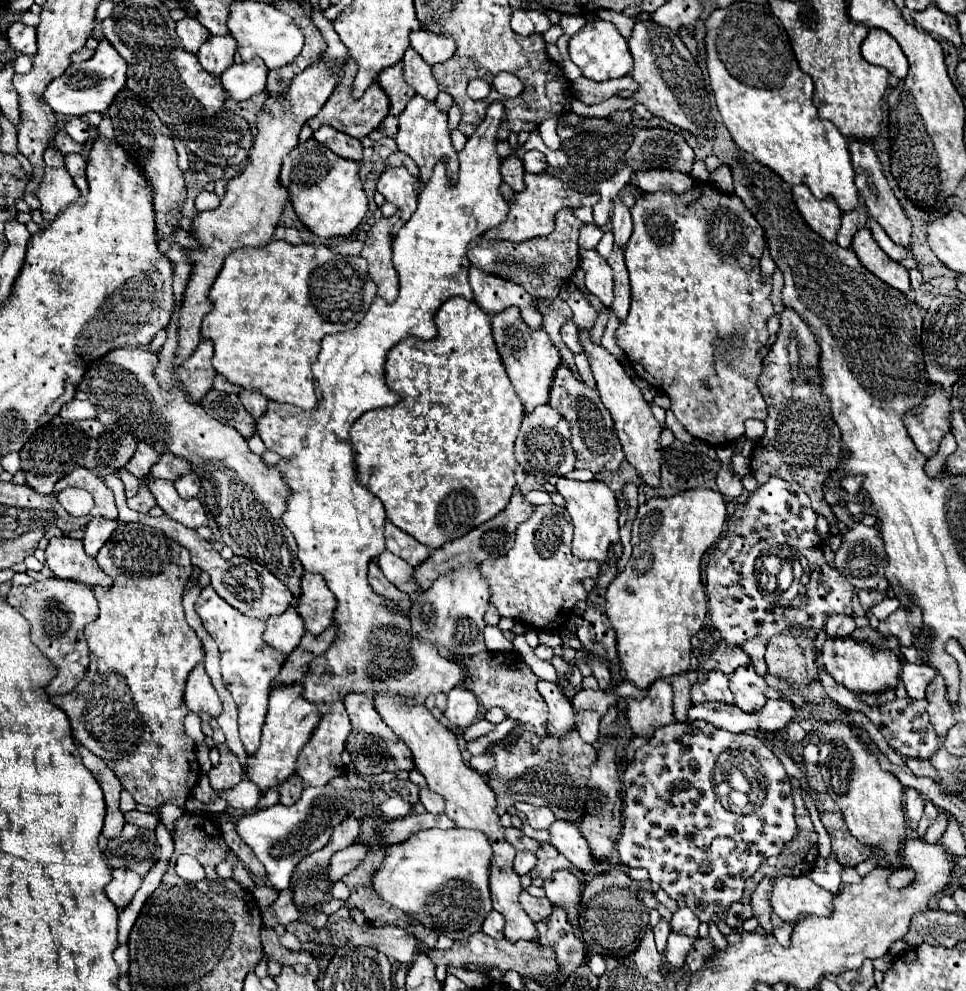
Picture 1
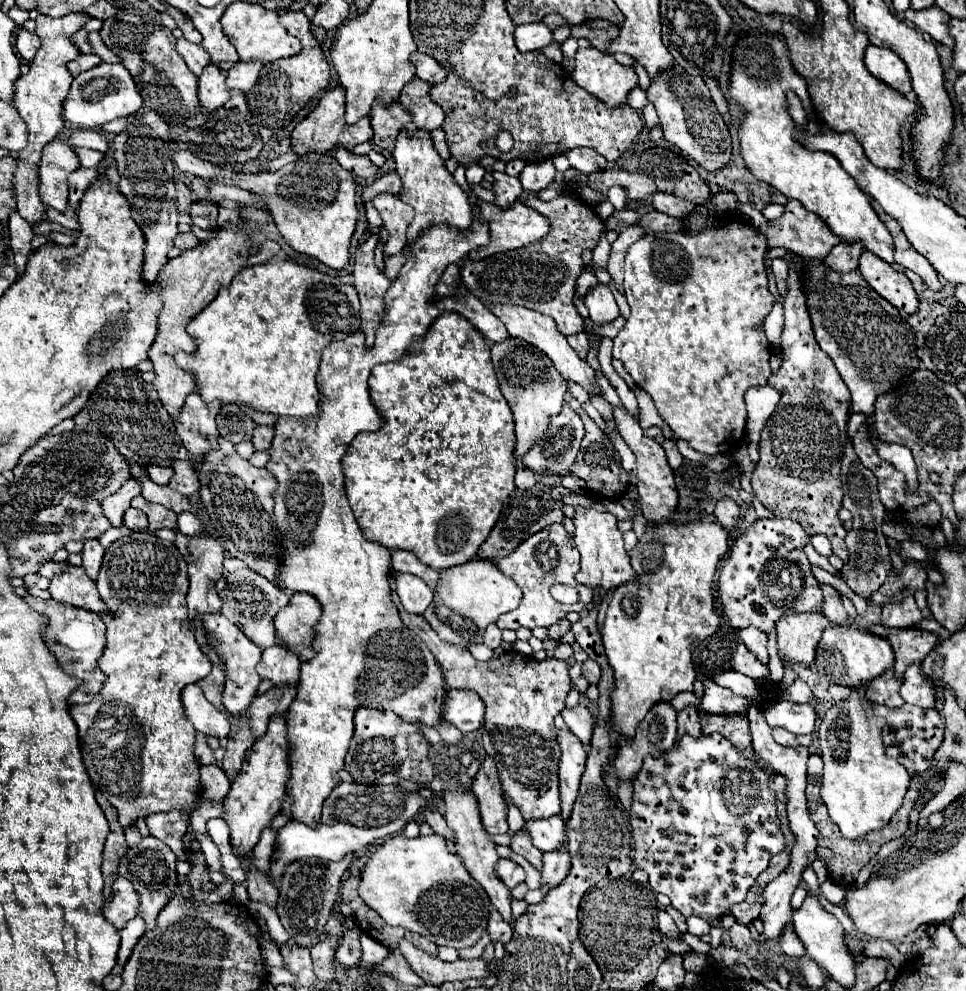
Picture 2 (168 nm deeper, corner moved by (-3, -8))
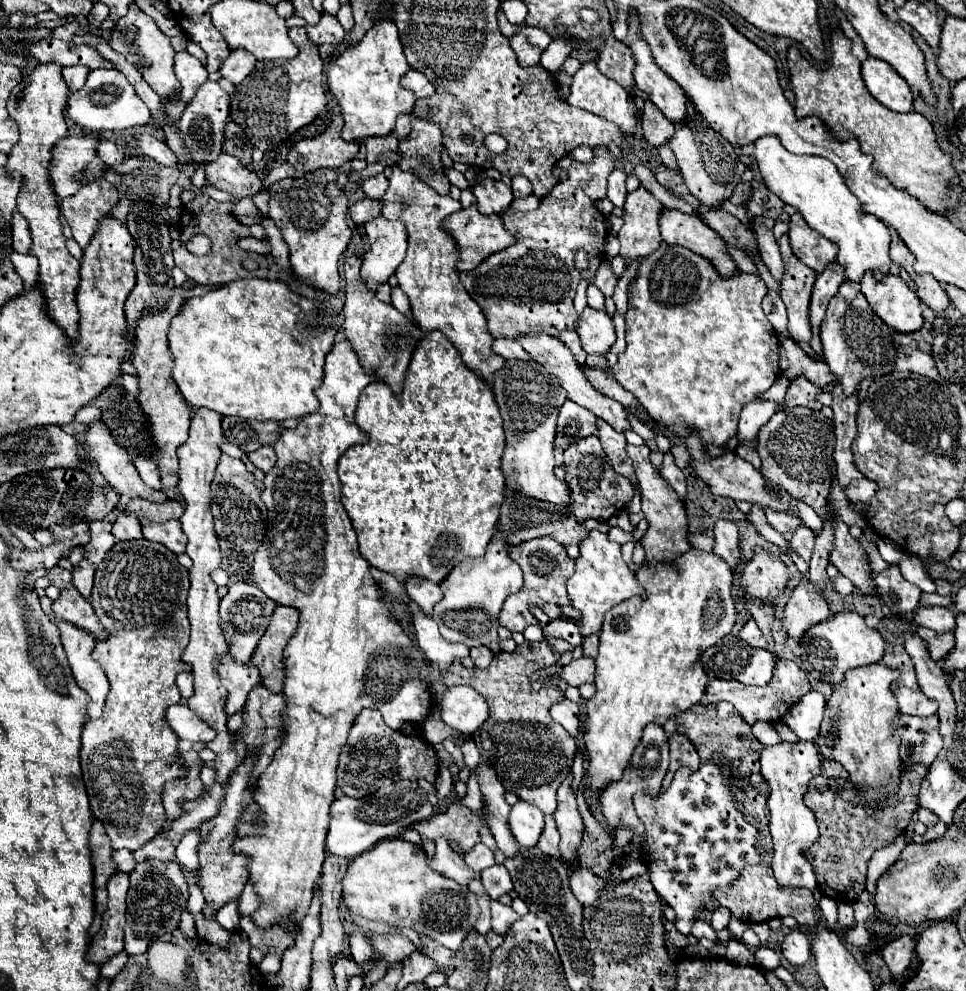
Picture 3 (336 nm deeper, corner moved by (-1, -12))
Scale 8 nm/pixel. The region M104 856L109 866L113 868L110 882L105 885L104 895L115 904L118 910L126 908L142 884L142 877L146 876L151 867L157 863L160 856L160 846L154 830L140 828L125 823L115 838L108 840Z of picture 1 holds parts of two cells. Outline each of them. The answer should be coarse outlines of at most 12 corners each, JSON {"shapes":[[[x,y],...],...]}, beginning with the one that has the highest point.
{"shapes":[[[125,823],[108,840],[113,869],[148,874],[160,856],[154,830]],[[113,869],[104,895],[126,908],[142,884],[137,872]]]}

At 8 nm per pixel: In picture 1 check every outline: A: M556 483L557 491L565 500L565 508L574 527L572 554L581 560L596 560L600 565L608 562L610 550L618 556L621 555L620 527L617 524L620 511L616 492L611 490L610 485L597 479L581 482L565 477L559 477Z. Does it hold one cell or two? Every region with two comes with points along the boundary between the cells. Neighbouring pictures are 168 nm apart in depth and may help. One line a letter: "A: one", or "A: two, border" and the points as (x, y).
A: one

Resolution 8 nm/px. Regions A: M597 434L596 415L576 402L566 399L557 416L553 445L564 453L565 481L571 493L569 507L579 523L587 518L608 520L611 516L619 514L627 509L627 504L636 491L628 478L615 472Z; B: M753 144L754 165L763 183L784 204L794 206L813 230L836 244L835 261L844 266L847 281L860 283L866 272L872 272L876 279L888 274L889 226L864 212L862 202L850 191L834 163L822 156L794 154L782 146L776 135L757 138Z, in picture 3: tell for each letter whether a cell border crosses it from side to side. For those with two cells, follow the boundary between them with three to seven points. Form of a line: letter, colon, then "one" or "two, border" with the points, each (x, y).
A: two, border (596, 435), (587, 435), (563, 451)
B: one

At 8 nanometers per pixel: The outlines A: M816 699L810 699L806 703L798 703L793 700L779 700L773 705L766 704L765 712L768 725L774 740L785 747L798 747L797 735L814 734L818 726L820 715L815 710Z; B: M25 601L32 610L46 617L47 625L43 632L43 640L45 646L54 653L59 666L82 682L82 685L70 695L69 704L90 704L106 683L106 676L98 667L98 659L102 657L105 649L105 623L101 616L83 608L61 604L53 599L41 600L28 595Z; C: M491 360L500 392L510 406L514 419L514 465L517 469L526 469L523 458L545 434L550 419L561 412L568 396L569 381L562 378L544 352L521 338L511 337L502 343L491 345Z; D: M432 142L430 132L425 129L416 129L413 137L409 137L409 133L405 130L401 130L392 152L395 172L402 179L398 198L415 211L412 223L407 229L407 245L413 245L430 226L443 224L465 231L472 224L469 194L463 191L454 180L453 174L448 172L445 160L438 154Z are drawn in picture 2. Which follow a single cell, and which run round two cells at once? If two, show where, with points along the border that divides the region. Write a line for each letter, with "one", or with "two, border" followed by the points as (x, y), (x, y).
A: two, border (771, 727), (779, 726), (796, 735)
B: one
C: one
D: one

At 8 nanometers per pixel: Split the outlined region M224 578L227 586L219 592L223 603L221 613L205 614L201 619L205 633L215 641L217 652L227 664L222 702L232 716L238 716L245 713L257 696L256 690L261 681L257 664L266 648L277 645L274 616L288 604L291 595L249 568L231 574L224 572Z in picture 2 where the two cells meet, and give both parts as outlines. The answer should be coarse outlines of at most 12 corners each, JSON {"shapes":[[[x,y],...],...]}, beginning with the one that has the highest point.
{"shapes":[[[249,568],[224,572],[221,615],[263,651],[291,595]],[[221,613],[201,619],[227,664],[222,702],[244,714],[263,650]]]}

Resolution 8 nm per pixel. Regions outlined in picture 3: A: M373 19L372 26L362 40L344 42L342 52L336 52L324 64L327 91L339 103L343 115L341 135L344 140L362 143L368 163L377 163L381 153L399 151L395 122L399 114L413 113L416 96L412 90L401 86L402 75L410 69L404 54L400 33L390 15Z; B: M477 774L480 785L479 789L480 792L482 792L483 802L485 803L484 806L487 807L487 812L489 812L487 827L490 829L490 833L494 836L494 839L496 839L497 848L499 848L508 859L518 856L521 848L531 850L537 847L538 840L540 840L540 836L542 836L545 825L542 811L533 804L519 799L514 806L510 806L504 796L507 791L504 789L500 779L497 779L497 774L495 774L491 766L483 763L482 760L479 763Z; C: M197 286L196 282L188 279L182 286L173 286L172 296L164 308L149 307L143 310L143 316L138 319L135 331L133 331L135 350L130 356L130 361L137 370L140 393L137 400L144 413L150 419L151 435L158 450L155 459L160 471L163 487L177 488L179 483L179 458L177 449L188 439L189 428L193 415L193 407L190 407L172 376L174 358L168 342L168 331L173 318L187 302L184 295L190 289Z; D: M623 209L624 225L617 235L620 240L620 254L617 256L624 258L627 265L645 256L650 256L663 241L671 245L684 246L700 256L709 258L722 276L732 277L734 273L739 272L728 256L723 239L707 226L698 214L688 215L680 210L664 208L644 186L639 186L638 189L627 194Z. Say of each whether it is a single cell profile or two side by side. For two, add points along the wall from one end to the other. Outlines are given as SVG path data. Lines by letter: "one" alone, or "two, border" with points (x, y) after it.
A: two, border (393, 132), (385, 135), (369, 135), (362, 142)
B: two, border (511, 806), (508, 814), (509, 827), (521, 847)
C: one
D: two, border (663, 207), (658, 214), (658, 228), (663, 240)

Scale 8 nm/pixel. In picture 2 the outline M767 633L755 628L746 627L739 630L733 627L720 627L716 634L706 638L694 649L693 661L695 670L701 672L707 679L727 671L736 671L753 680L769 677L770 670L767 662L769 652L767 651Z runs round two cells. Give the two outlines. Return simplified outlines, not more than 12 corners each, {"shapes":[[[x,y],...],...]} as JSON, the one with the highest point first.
{"shapes":[[[724,625],[694,649],[697,673],[770,675],[737,630]],[[755,627],[737,630],[746,648],[767,664],[768,638]]]}

